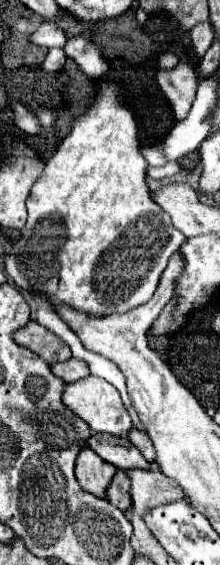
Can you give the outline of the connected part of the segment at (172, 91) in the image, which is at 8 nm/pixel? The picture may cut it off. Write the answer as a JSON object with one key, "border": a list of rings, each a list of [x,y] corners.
{"border":[[[179,61],[179,65],[173,71],[169,71],[169,73],[159,71],[157,83],[159,83],[161,91],[165,93],[165,97],[169,99],[169,103],[175,111],[175,117],[179,121],[183,121],[191,109],[191,103],[193,103],[195,91],[197,91],[195,67],[189,61]]]}

